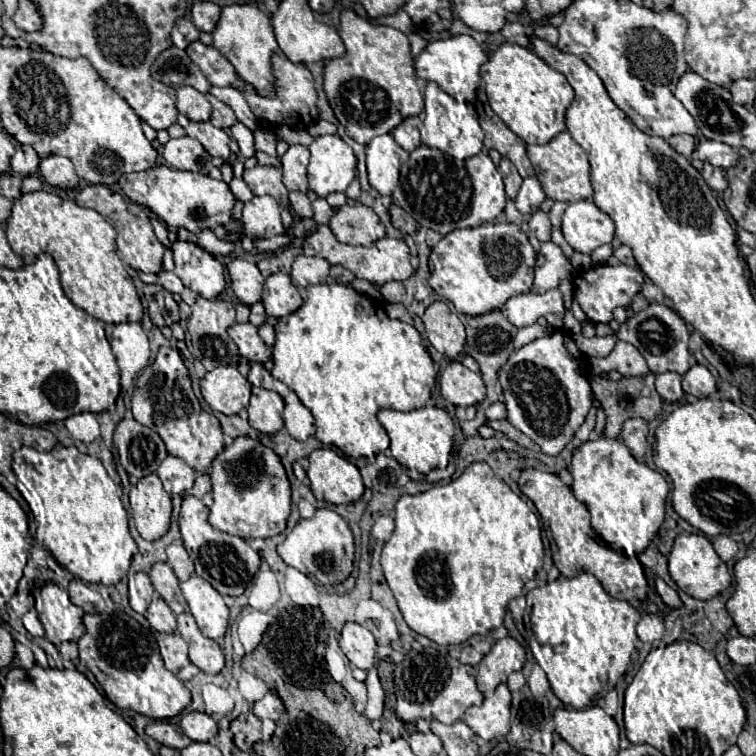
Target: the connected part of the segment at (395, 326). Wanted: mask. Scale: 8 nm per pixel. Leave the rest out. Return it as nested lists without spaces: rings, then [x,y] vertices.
[[[332,281],[308,287],[302,307],[280,317],[274,329],[276,343],[272,351],[272,377],[286,383],[304,407],[310,409],[316,419],[316,439],[324,445],[338,447],[346,457],[372,459],[389,448],[390,439],[376,419],[380,409],[410,411],[420,409],[430,401],[430,389],[436,383],[436,369],[416,327],[390,319],[382,305],[372,303],[352,285]]]

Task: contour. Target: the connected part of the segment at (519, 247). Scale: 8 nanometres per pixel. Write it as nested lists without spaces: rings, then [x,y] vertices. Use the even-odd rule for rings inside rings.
[[[484,223],[472,229],[454,229],[444,235],[444,239],[432,247],[430,253],[430,279],[428,285],[444,299],[448,299],[458,313],[464,315],[484,315],[492,309],[502,309],[504,303],[520,293],[528,293],[534,281],[536,251],[526,239],[526,233],[512,223]]]

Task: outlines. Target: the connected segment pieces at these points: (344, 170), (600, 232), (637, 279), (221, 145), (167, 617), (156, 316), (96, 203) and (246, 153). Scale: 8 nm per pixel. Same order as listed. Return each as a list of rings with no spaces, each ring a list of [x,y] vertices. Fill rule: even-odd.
[[[320,135],[312,141],[308,183],[318,197],[346,191],[356,177],[356,157],[340,135]]]
[[[592,201],[570,203],[562,217],[562,233],[574,251],[592,253],[614,237],[612,219]]]
[[[598,265],[594,269],[588,269],[574,279],[574,297],[584,309],[586,317],[592,323],[610,323],[612,321],[612,311],[614,307],[622,305],[628,307],[630,299],[634,293],[638,293],[644,285],[644,273],[638,271],[638,267],[628,267],[628,265]]]
[[[190,121],[186,135],[198,139],[212,157],[222,157],[224,161],[230,157],[230,135],[224,129],[214,127],[210,121]]]
[[[154,599],[150,603],[150,607],[146,611],[146,619],[160,633],[174,633],[176,631],[176,615],[162,599]]]
[[[144,285],[144,297],[148,301],[148,313],[156,327],[172,325],[180,321],[178,303],[174,301],[170,291],[164,291],[160,285]]]
[[[88,185],[84,187],[78,195],[76,195],[76,203],[80,207],[88,207],[98,211],[118,233],[118,257],[130,265],[136,271],[144,271],[144,273],[158,273],[162,269],[162,255],[164,255],[164,245],[158,241],[158,237],[154,235],[150,217],[144,213],[144,209],[136,203],[132,203],[128,197],[124,197],[122,193],[112,191],[108,185]]]
[[[234,123],[232,127],[230,127],[230,131],[232,131],[232,137],[238,141],[238,147],[240,147],[240,157],[252,157],[254,153],[256,153],[256,149],[254,149],[254,135],[252,135],[252,131],[244,125],[244,123]]]

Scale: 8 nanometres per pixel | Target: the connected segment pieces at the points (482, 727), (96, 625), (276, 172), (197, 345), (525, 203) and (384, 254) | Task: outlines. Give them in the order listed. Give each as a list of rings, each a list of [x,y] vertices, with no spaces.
[[[498,685],[478,707],[468,707],[462,721],[484,741],[502,739],[510,731],[510,691]]]
[[[88,613],[84,615],[86,635],[78,641],[80,663],[86,665],[108,699],[120,709],[132,709],[154,719],[168,719],[190,705],[190,691],[164,667],[156,635],[126,613]]]
[[[272,165],[244,169],[244,181],[254,195],[272,195],[280,205],[288,205],[288,189],[282,183],[282,171]]]
[[[204,297],[196,299],[196,305],[192,307],[192,317],[188,319],[188,333],[192,341],[192,355],[206,367],[206,371],[212,371],[220,365],[228,365],[236,355],[236,345],[226,333],[232,323],[236,323],[236,309],[230,301]]]
[[[526,177],[514,203],[516,203],[516,209],[520,213],[536,213],[540,209],[540,203],[544,201],[544,197],[546,195],[542,191],[540,181],[536,177]]]
[[[320,225],[312,235],[308,235],[304,239],[304,255],[320,255],[324,257],[330,265],[342,265],[346,269],[350,269],[356,277],[370,281],[376,287],[382,287],[388,281],[404,281],[408,277],[414,275],[414,267],[410,265],[410,249],[402,239],[392,239],[392,237],[384,237],[378,239],[374,245],[370,247],[354,247],[354,245],[344,245],[340,243],[328,225]]]

